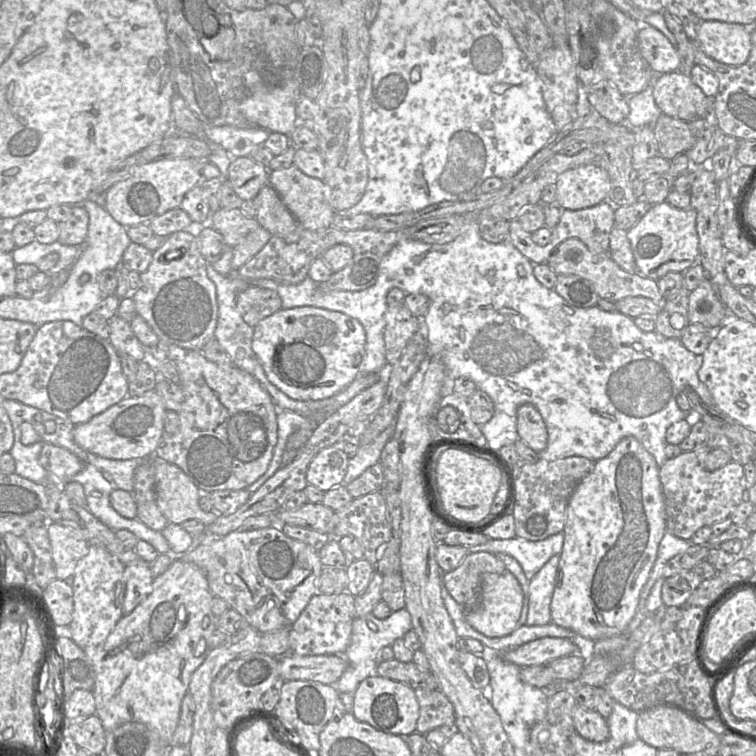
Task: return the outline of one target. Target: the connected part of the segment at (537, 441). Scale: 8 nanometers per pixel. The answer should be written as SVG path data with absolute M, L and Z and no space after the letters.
M525 403L517 410L518 437L535 452L541 452L547 446L546 425L537 408Z

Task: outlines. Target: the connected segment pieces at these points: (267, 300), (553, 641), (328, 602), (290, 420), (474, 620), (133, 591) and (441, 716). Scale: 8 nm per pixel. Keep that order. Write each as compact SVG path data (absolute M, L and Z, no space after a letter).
M248 286L237 296L237 309L244 321L255 327L261 320L282 309L282 300L271 289Z
M544 637L501 653L502 659L519 667L547 665L551 660L579 655L579 648L568 638Z
M347 589L340 594L316 593L289 630L290 652L300 656L343 655L350 644L355 619L355 596Z
M278 410L278 440L274 447L273 456L267 471L246 488L251 494L255 493L267 479L269 479L274 473L276 473L276 471L280 469L282 455L289 435L299 429L307 419L307 417L291 410Z
M507 569L502 573L485 573L479 600L465 610L465 619L479 633L490 638L510 635L519 625L523 606L523 591L516 577Z
M150 564L126 565L124 569L125 596L123 615L129 614L152 591L152 575Z
M417 688L414 692L419 704L417 732L426 734L435 728L455 724L453 705L440 690Z

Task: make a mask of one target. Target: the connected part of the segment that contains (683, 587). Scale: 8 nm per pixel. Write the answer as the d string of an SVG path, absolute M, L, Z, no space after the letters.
M681 571L664 579L661 598L664 606L681 607L702 582L702 578L690 571Z

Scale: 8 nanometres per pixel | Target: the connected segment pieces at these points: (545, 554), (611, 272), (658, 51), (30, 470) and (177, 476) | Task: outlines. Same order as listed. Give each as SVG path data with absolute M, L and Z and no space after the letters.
M560 532L540 541L525 538L489 539L484 544L469 546L468 553L505 553L515 558L530 581L543 565L554 555L560 555L564 544L564 533Z
M568 238L555 247L547 261L548 266L558 274L575 274L592 282L600 298L618 301L629 296L643 296L656 303L663 303L658 282L638 273L629 273L622 269L609 253L594 254L578 238Z
M641 25L638 32L641 55L653 73L669 73L682 68L682 59L676 47L658 29Z
M11 399L4 400L4 408L8 413L14 432L14 443L9 453L15 461L15 473L34 482L46 482L49 473L39 463L39 455L44 443L38 441L31 445L22 444L20 419L15 415L15 411L20 410L20 406Z
M158 457L152 460L156 503L169 523L181 525L190 519L198 519L208 526L222 515L200 508L200 490L181 468Z

